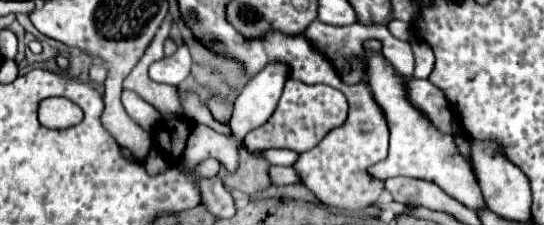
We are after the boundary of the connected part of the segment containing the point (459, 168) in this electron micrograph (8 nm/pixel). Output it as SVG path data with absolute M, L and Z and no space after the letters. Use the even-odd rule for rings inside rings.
M372 53L372 57L368 57L368 83L372 87L374 99L380 103L384 111L384 117L388 117L388 129L390 129L390 155L386 161L370 167L370 175L378 179L406 175L434 181L442 191L446 191L462 205L470 209L484 207L486 203L482 199L476 177L468 161L462 155L458 155L452 135L440 133L416 107L412 107L406 101L404 77L400 77L400 73L388 63L388 59L384 59L382 53Z

